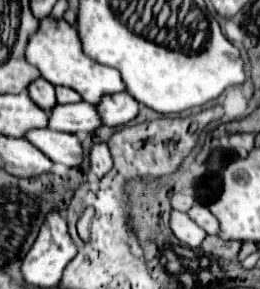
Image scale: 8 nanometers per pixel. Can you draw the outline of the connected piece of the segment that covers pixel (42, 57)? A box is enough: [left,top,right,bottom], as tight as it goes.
[26,18,126,106]

